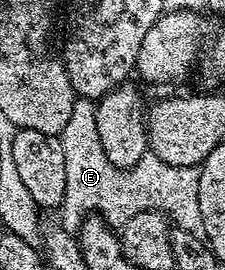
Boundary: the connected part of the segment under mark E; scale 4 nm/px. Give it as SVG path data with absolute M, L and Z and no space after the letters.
M76 99L73 114L59 135L65 157L65 196L59 207L60 225L72 234L78 233L84 217L96 214L113 228L123 226L137 212L157 210L166 214L177 227L204 239L200 206L200 169L194 166L165 164L148 152L129 170L113 168L97 133L94 101Z

